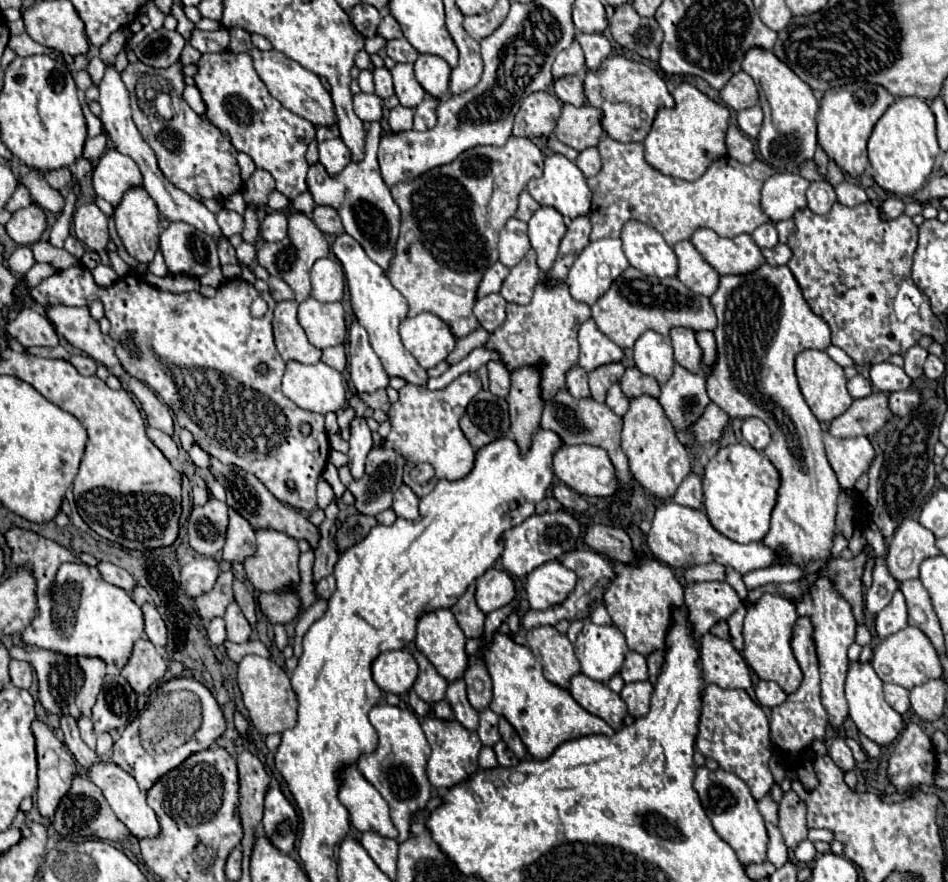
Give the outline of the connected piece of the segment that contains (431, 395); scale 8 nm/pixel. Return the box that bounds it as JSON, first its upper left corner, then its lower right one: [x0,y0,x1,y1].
[385,372,481,498]

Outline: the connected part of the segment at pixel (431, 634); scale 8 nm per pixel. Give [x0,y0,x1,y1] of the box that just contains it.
[415,610,469,682]

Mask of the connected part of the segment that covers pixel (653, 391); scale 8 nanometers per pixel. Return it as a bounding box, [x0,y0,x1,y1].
[619,368,659,398]

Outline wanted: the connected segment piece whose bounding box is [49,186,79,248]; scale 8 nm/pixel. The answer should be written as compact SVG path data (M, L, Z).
M77 186L71 188L71 194L69 194L67 200L65 200L65 208L63 208L59 220L55 222L55 226L53 226L51 232L49 232L49 244L53 244L53 246L57 246L57 248L63 248L63 242L65 242L65 238L69 236L69 218L71 218L71 212L73 212L73 204L75 204L77 190L79 190Z

